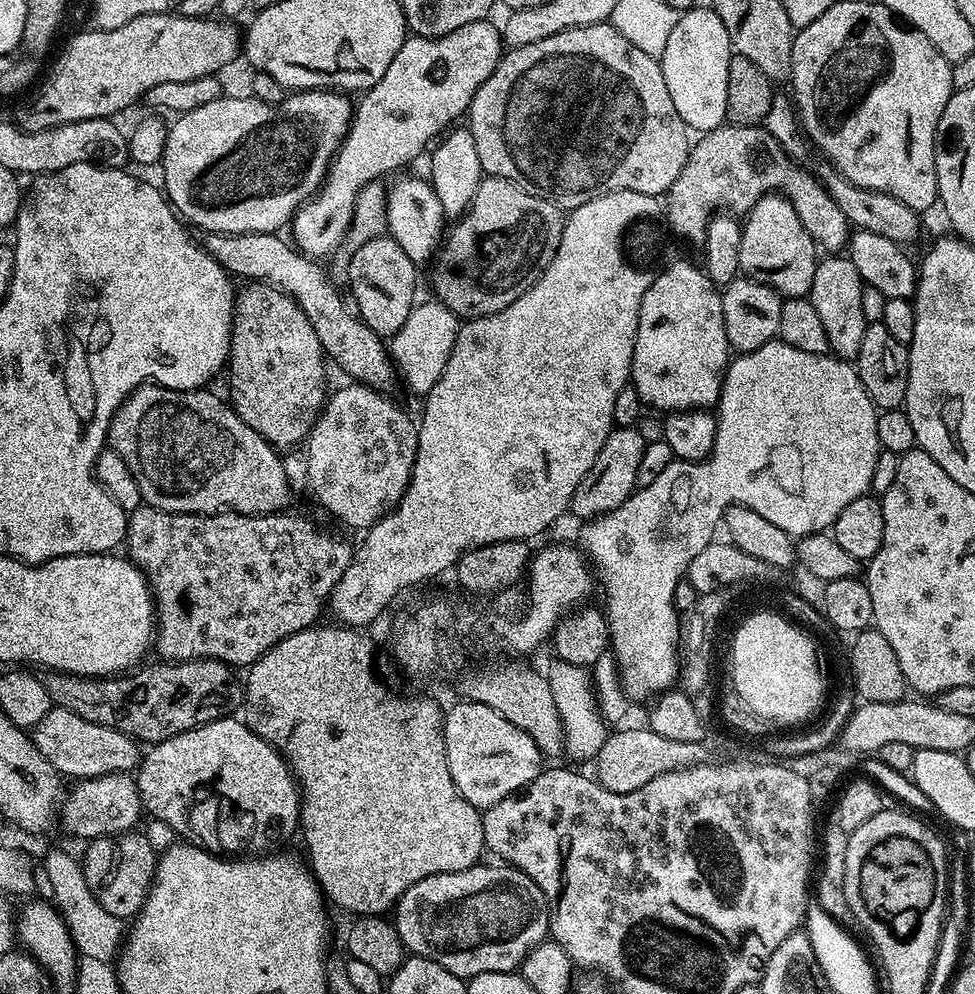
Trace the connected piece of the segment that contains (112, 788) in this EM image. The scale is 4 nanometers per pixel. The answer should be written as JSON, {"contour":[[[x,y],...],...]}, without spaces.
{"contour":[[[115,772],[105,776],[95,776],[71,785],[72,793],[67,793],[62,804],[62,824],[68,827],[72,836],[81,836],[84,842],[97,840],[99,836],[121,836],[123,832],[137,827],[142,805],[140,791],[135,779],[127,772]]]}

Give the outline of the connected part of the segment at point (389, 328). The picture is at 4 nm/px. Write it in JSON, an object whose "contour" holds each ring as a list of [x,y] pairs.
{"contour":[[[381,234],[374,239],[363,241],[356,248],[357,250],[348,266],[348,274],[352,278],[352,294],[354,296],[352,300],[357,315],[364,321],[364,324],[370,326],[382,338],[391,337],[402,328],[416,304],[417,263],[398,246],[395,239],[387,234]]]}

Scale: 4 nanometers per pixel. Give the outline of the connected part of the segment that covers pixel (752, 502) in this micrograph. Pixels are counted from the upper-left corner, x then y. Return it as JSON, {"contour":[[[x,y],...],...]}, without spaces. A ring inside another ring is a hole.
{"contour":[[[777,338],[772,340],[766,346],[758,346],[758,350],[753,352],[741,352],[729,363],[725,374],[724,374],[724,385],[720,391],[720,399],[718,401],[718,415],[716,416],[716,441],[712,447],[712,453],[708,455],[704,460],[678,460],[673,459],[670,466],[666,466],[666,470],[662,470],[662,474],[658,474],[658,478],[654,478],[654,482],[650,482],[650,486],[645,488],[637,487],[636,491],[633,492],[632,497],[626,502],[622,502],[622,506],[618,506],[613,512],[608,512],[604,516],[597,516],[595,520],[587,521],[583,525],[584,529],[580,532],[580,541],[578,541],[579,547],[582,549],[589,565],[594,569],[595,579],[604,587],[604,604],[602,603],[603,611],[606,613],[608,618],[608,629],[612,635],[610,641],[610,652],[611,655],[616,658],[616,668],[620,672],[620,685],[624,688],[624,694],[628,697],[629,701],[636,702],[636,700],[645,700],[645,702],[651,701],[653,698],[660,695],[662,692],[669,691],[677,683],[678,673],[680,670],[680,665],[682,663],[682,616],[678,611],[676,613],[676,587],[679,586],[680,580],[685,579],[690,562],[694,562],[694,558],[698,558],[698,554],[702,554],[702,550],[706,550],[706,546],[713,543],[714,537],[712,536],[721,527],[722,521],[724,519],[724,511],[727,508],[731,508],[733,504],[741,504],[743,508],[749,508],[754,510],[754,514],[762,514],[762,518],[766,518],[766,522],[770,522],[774,526],[778,526],[778,530],[782,530],[793,538],[808,537],[816,533],[823,533],[825,530],[831,529],[832,523],[838,518],[838,514],[842,514],[842,510],[846,510],[846,506],[850,506],[850,502],[854,502],[854,498],[862,498],[863,496],[869,495],[872,479],[874,478],[874,462],[878,462],[880,453],[882,451],[880,443],[878,442],[878,422],[876,421],[878,415],[878,409],[875,404],[872,403],[872,399],[866,394],[866,390],[862,386],[860,381],[860,375],[856,373],[855,367],[849,361],[839,359],[831,354],[826,356],[819,356],[818,354],[806,354],[806,350],[798,350],[794,346],[784,343],[783,340]]]}

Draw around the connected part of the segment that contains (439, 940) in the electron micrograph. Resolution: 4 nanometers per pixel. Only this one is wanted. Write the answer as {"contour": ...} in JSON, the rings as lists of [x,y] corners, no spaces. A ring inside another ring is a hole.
{"contour":[[[481,862],[461,872],[443,872],[442,874],[434,874],[430,878],[422,878],[422,882],[414,882],[414,886],[410,886],[410,890],[406,890],[406,894],[402,894],[402,898],[394,909],[394,923],[405,949],[411,955],[430,958],[434,962],[438,962],[438,966],[446,966],[446,970],[450,970],[450,974],[461,978],[471,978],[487,972],[516,972],[530,954],[530,950],[534,950],[534,946],[538,946],[546,939],[550,932],[550,900],[547,900],[549,897],[546,895],[545,889],[537,885],[518,868],[505,866],[500,862],[492,863],[496,864]]]}

